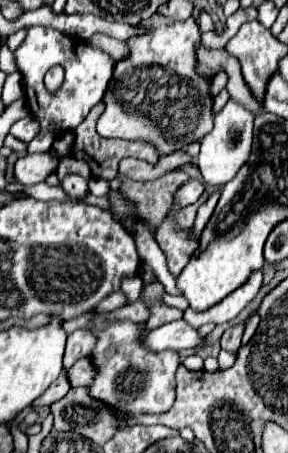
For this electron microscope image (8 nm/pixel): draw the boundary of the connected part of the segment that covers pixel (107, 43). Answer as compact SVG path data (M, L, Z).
M93 35L89 39L89 45L107 51L115 61L121 61L121 59L129 57L129 45L125 41L117 41L117 39L107 37L107 35Z

